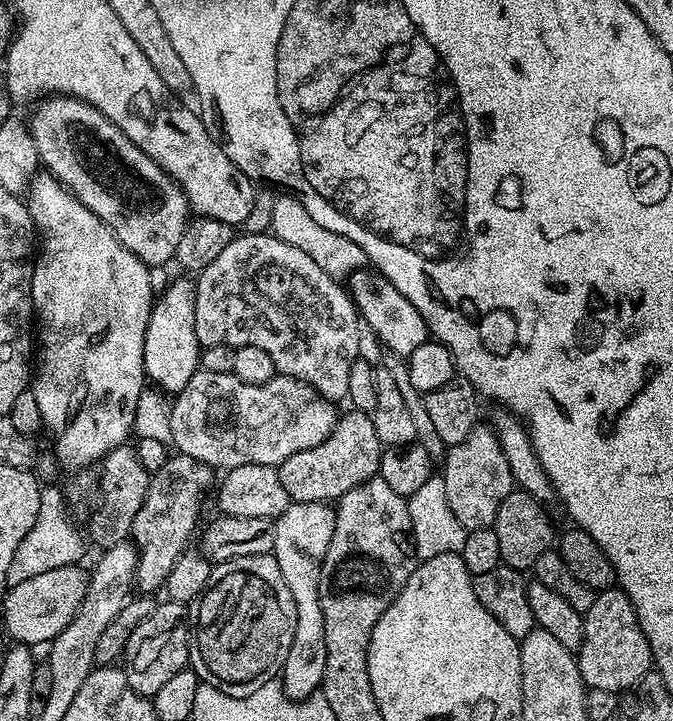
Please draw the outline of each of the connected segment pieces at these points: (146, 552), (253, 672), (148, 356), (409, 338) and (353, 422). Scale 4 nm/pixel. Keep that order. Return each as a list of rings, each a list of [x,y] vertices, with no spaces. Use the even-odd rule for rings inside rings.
[[[172,454],[172,457],[161,466],[160,469],[151,473],[148,482],[148,493],[142,502],[142,507],[138,509],[138,514],[134,514],[134,522],[130,533],[131,543],[136,546],[136,579],[135,587],[141,593],[155,594],[160,588],[163,589],[168,582],[170,570],[178,562],[178,558],[183,556],[189,547],[188,539],[197,531],[196,522],[200,518],[200,499],[204,496],[204,491],[212,484],[214,469],[209,464],[198,462],[189,456]]]
[[[275,556],[219,561],[194,604],[188,663],[197,678],[231,696],[253,696],[281,675],[298,614]]]
[[[191,279],[176,280],[164,293],[155,297],[144,343],[144,374],[164,394],[181,392],[200,368],[198,334],[194,330],[196,290]]]
[[[361,270],[352,273],[347,277],[346,288],[350,293],[353,302],[356,303],[356,311],[360,314],[360,319],[365,325],[372,327],[372,332],[385,345],[387,351],[398,357],[406,358],[418,346],[429,343],[430,333],[422,314],[414,310],[406,298],[402,298],[399,290],[394,290],[394,286],[375,270]]]
[[[348,410],[336,421],[334,430],[318,446],[310,446],[310,450],[298,450],[298,454],[290,454],[278,465],[280,481],[286,486],[289,501],[302,502],[339,501],[346,490],[354,490],[362,482],[377,475],[380,471],[380,454],[382,445],[378,438],[378,430],[374,430],[371,415],[366,412]]]

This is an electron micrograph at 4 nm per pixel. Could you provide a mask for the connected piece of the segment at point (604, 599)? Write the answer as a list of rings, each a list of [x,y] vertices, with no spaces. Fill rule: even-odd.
[[[619,586],[598,592],[594,606],[583,613],[583,618],[584,637],[575,657],[585,685],[617,694],[635,689],[642,677],[653,671],[654,665],[650,642],[646,642],[646,634],[642,634],[628,595]]]

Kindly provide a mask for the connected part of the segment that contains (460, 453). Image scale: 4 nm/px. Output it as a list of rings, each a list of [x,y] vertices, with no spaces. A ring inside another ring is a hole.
[[[488,426],[472,428],[462,442],[447,449],[442,475],[446,482],[446,502],[450,502],[454,518],[469,530],[493,527],[498,506],[502,506],[505,498],[514,491],[510,462],[506,462],[506,454],[502,454],[500,439]]]

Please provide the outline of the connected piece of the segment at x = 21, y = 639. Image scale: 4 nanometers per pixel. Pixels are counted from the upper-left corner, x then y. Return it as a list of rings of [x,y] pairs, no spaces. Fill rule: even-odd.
[[[71,564],[46,570],[37,577],[26,578],[24,582],[11,585],[5,591],[2,620],[13,641],[29,646],[47,645],[70,624],[88,589],[89,573],[82,569],[81,565]]]

